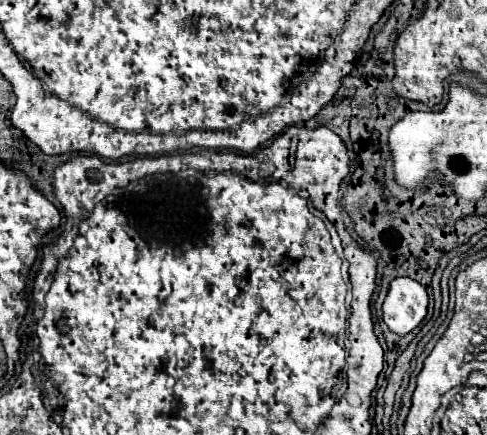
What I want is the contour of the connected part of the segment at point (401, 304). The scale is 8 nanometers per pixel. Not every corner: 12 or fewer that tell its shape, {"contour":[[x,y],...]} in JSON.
{"contour":[[398,277],[382,305],[392,333],[406,335],[422,323],[426,289]]}

